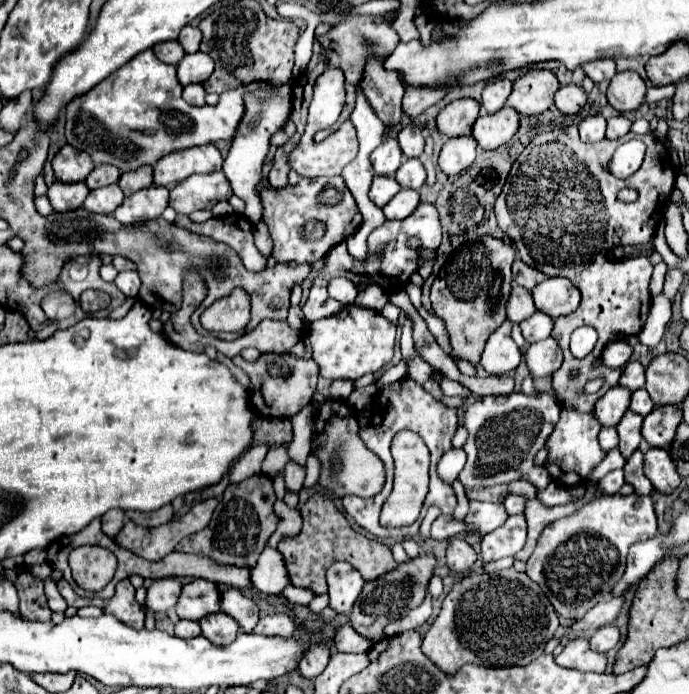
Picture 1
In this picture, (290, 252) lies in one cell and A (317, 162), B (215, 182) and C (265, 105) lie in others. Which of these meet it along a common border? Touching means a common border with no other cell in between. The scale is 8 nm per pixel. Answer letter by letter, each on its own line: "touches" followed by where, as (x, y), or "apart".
A: touches (320, 177)
B: apart
C: touches (263, 205)

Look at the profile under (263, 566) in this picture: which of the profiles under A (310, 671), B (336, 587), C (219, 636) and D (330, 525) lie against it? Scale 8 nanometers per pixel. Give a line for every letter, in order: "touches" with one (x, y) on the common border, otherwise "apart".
A: apart
B: apart
C: apart
D: touches (285, 564)

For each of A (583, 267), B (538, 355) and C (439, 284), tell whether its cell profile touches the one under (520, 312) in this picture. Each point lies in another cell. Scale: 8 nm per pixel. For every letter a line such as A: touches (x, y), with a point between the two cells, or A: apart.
A: apart
B: apart
C: touches (507, 301)

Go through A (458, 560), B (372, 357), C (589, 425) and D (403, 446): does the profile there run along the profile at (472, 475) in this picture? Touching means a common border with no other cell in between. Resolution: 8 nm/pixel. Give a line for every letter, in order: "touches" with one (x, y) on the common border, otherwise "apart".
A: apart
B: apart
C: touches (554, 427)
D: apart

